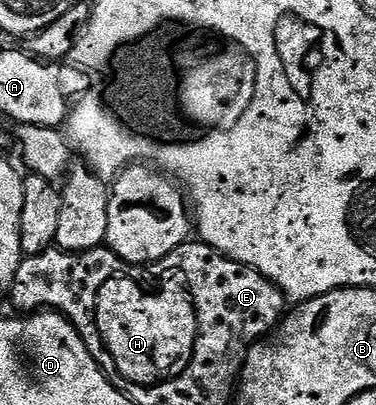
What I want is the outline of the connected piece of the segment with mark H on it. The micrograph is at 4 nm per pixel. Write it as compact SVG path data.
M128 275L118 276L100 289L97 321L102 342L115 358L121 375L128 381L153 386L174 379L194 359L198 314L193 300L183 290L146 293Z

